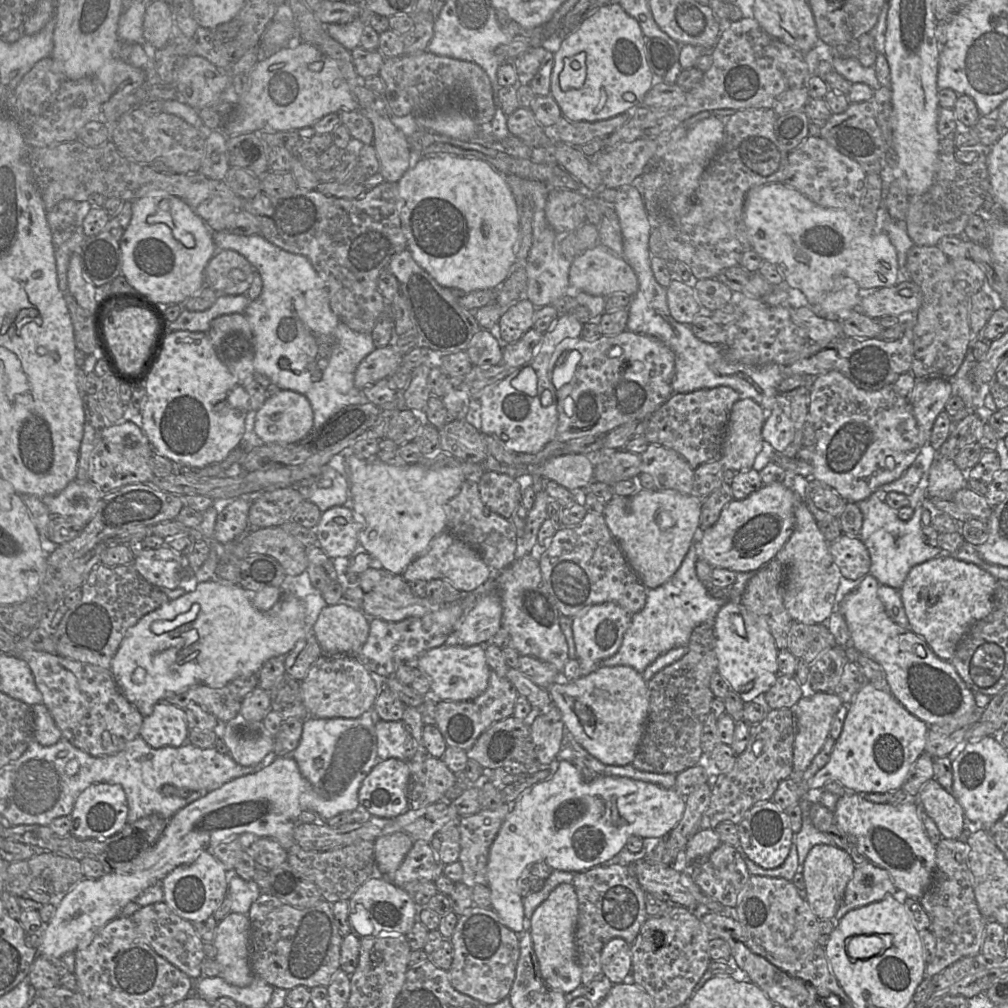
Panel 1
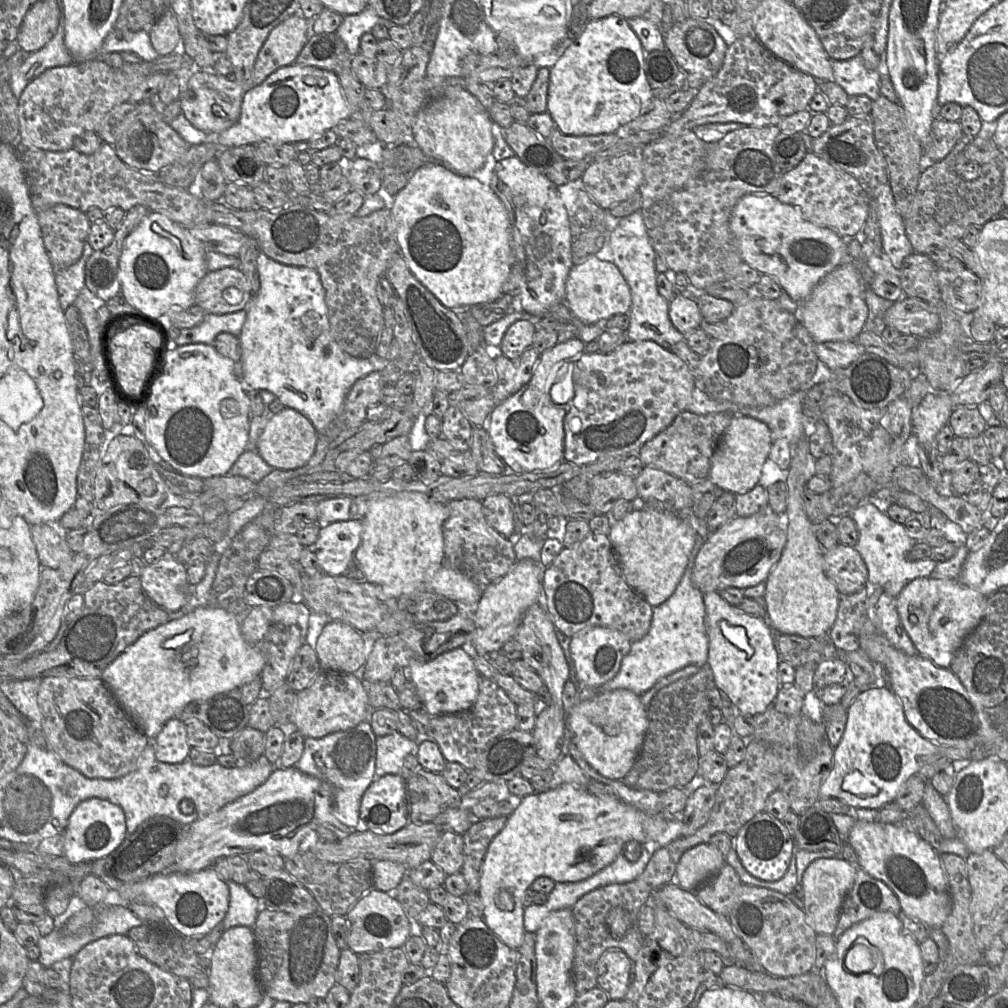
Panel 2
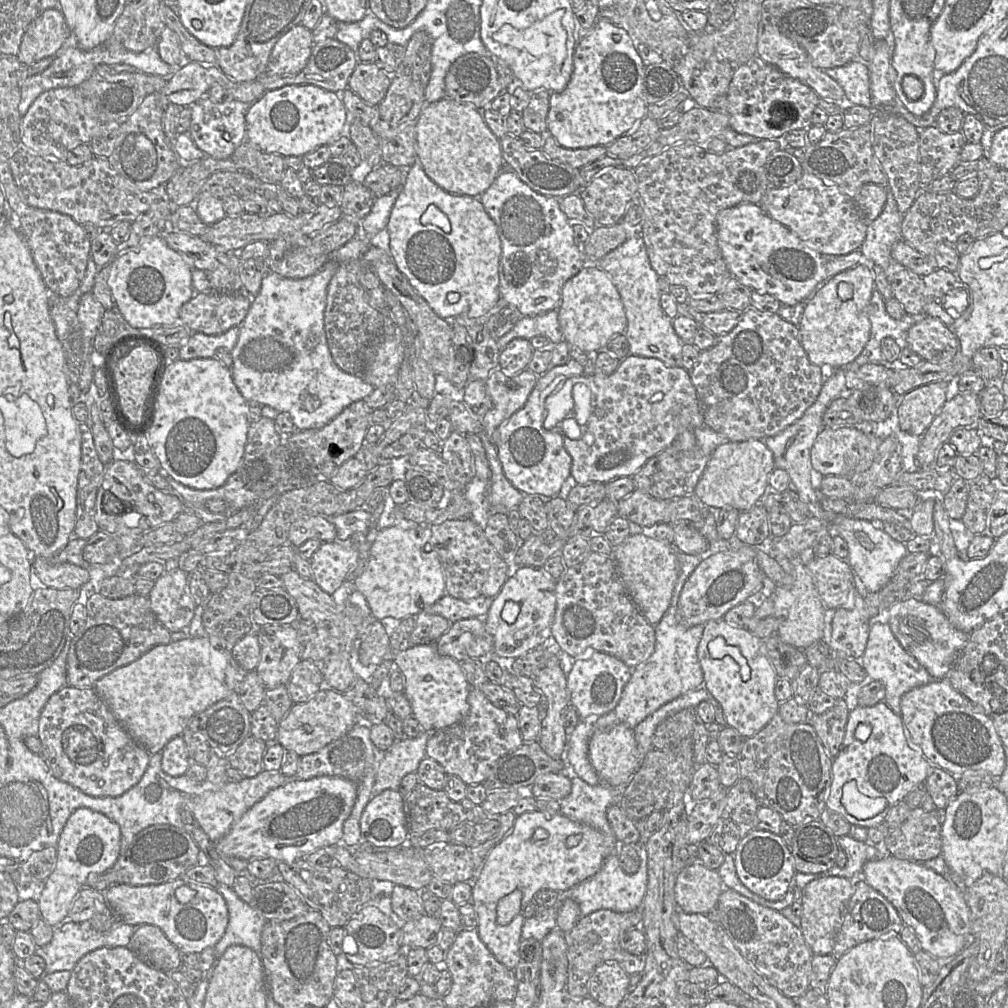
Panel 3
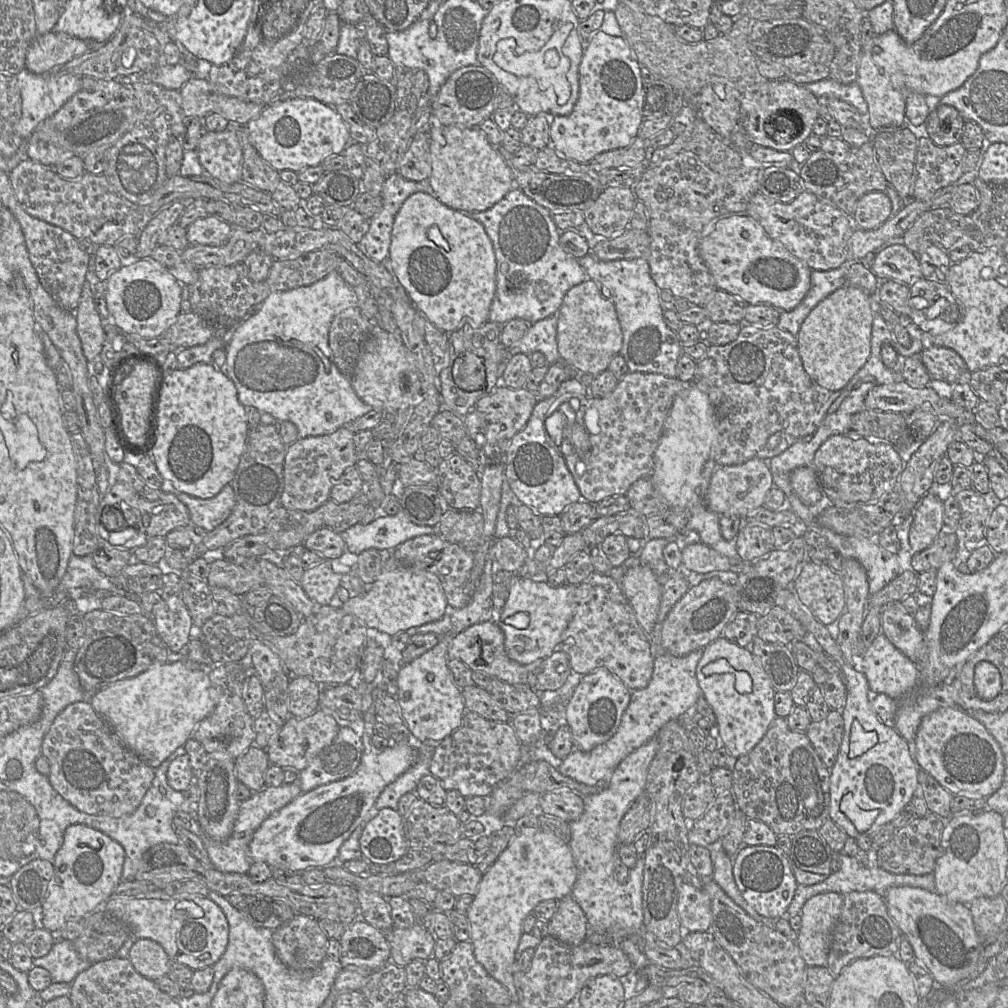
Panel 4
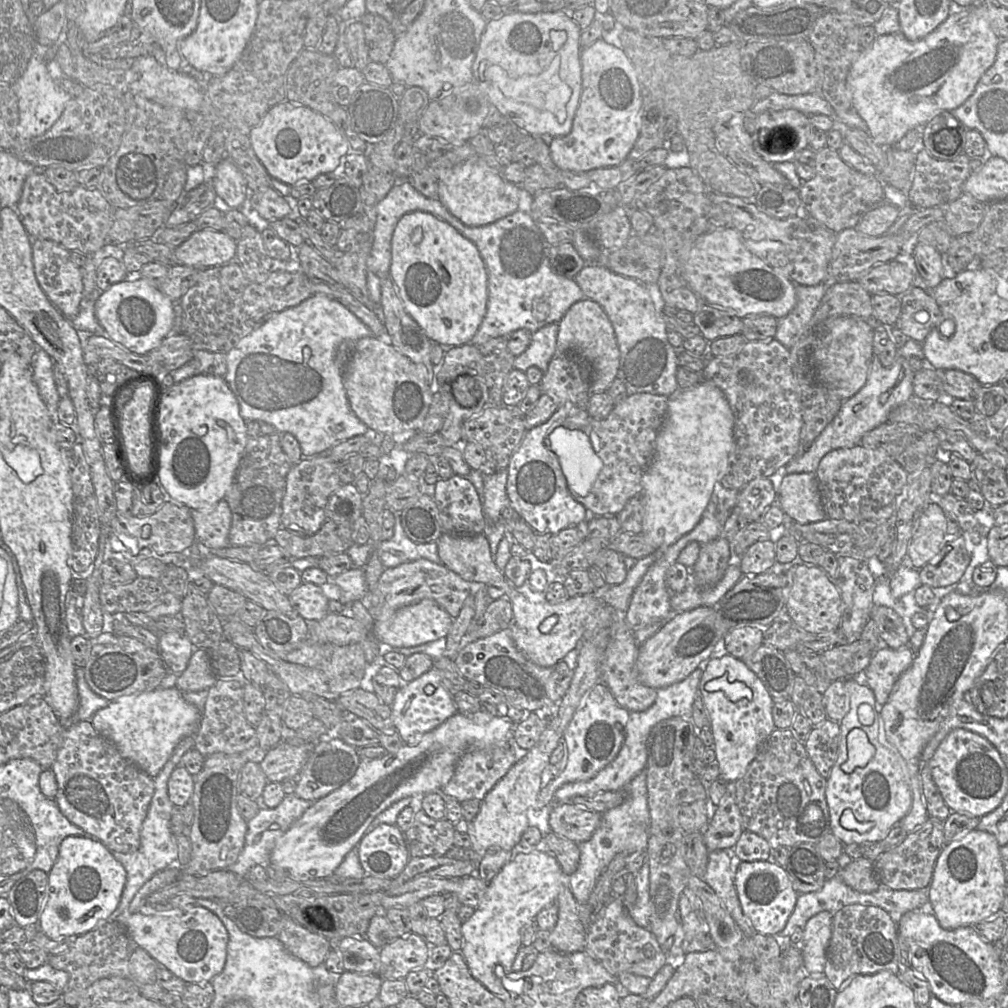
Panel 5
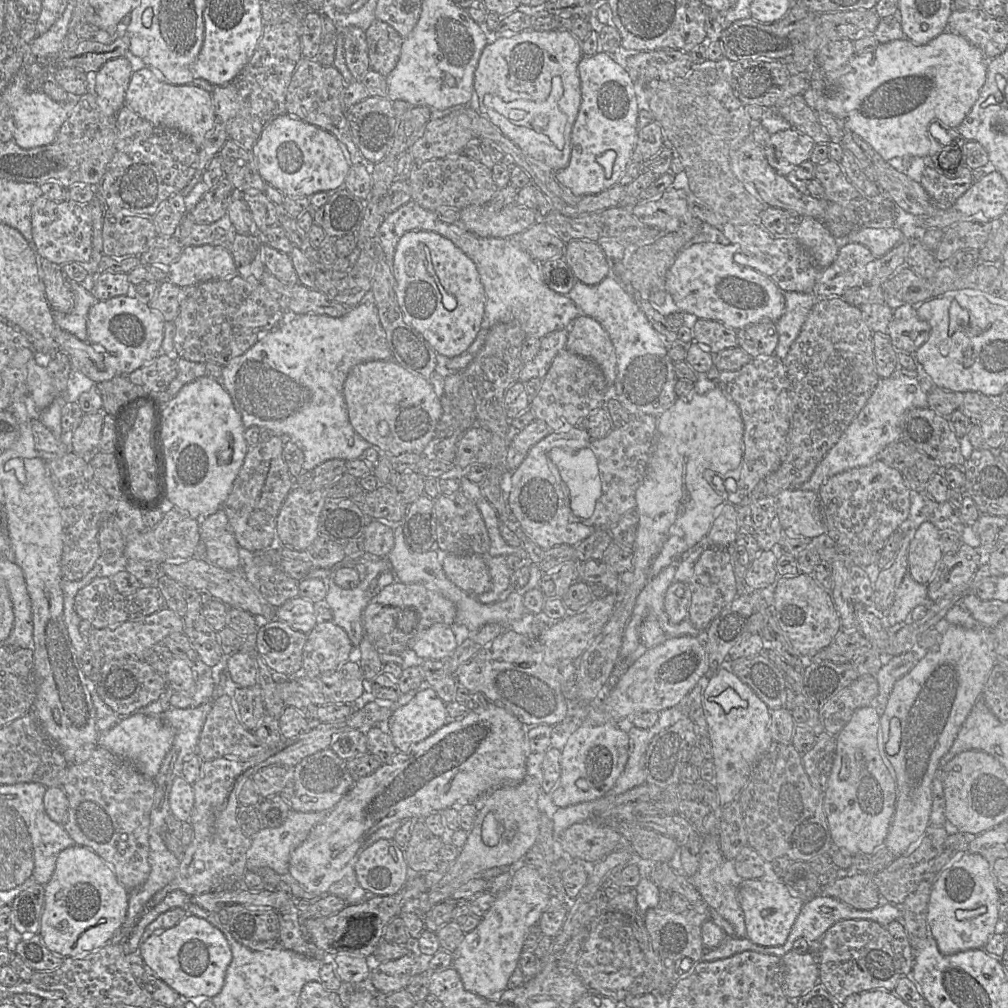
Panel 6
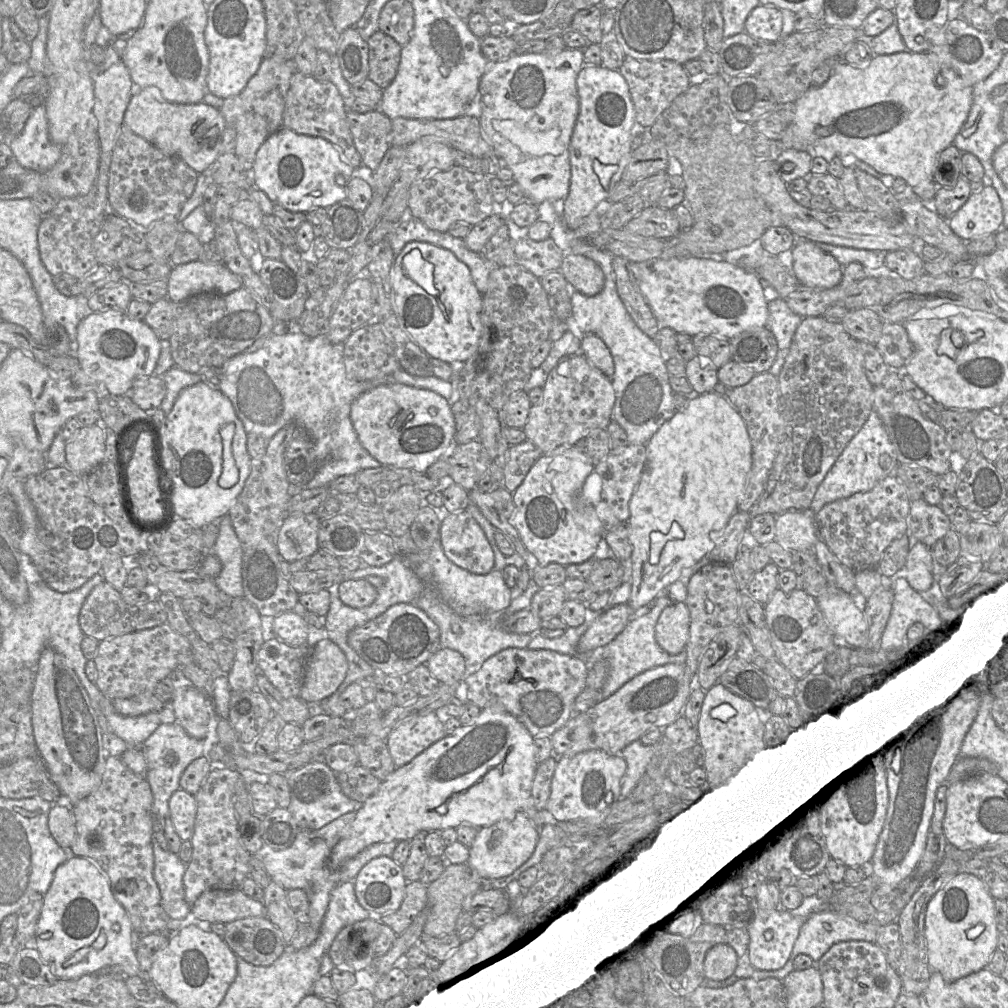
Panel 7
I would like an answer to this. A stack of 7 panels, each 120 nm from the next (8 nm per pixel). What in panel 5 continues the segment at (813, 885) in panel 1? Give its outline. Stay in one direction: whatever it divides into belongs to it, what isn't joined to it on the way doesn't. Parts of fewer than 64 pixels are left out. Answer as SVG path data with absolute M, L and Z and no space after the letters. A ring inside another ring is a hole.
M822 911L811 917L804 927L802 956L805 971L811 977L823 977L827 950L832 935L833 915Z

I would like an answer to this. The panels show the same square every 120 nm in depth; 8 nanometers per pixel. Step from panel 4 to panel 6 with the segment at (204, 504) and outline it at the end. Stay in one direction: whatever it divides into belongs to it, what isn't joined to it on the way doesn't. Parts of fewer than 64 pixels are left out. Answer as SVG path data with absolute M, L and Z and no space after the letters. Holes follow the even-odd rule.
M223 508L198 522L200 538L206 547L206 559L225 570L240 570L242 550Z

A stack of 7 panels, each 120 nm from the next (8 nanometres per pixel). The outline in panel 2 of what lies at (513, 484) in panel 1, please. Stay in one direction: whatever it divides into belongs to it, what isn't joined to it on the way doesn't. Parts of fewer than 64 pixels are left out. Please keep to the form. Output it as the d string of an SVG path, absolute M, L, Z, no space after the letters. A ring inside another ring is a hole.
M496 494L482 500L481 505L486 522L510 540L514 532L511 498L504 494Z

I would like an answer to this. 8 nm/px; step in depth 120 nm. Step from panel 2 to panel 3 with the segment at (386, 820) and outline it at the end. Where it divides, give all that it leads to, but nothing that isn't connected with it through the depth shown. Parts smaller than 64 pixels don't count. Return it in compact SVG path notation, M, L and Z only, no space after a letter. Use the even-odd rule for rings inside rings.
M385 790L372 797L361 817L362 844L373 849L394 849L409 838L405 801L399 790Z

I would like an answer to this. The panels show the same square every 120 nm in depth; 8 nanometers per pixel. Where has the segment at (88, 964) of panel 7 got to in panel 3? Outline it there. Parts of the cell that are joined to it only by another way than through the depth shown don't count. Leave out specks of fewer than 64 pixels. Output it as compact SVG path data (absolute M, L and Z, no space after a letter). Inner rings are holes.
M78 808L69 817L57 843L57 861L39 898L40 916L54 927L68 915L79 891L86 886L90 873L109 871L120 855L119 825L102 813Z

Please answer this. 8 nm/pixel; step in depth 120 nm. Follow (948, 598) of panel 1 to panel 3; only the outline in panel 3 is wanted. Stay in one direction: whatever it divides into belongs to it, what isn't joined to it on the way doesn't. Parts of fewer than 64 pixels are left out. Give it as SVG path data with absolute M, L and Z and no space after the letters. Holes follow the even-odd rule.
M910 597L888 608L888 624L905 651L925 667L933 679L946 679L970 634L954 627L939 605L927 604L921 599Z

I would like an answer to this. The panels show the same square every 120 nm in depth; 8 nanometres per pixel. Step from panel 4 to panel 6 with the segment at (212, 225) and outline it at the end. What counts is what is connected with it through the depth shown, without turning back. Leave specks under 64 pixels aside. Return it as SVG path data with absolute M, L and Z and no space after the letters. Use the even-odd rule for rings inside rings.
M211 244L183 248L168 267L168 280L180 288L236 275L239 274L230 251Z

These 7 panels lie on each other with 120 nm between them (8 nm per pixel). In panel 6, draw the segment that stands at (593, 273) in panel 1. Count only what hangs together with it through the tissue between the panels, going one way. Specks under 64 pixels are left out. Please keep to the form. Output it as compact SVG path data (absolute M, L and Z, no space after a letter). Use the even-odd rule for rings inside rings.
M580 313L568 329L566 349L593 361L601 369L607 385L614 385L616 352L608 333L598 321Z

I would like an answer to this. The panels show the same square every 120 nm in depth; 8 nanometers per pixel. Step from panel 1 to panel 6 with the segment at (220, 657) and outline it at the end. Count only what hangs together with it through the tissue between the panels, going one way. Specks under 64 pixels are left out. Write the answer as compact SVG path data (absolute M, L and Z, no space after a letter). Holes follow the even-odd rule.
M135 712L121 717L111 729L100 733L98 744L131 764L144 776L154 780L172 747L174 731L161 716Z

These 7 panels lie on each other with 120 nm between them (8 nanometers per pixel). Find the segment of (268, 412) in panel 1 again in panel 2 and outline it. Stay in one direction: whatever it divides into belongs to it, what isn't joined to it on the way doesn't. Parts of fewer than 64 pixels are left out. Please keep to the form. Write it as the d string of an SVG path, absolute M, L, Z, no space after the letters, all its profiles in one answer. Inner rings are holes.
M283 407L268 420L257 442L263 460L277 470L294 470L305 466L315 453L317 433L311 421L299 411Z

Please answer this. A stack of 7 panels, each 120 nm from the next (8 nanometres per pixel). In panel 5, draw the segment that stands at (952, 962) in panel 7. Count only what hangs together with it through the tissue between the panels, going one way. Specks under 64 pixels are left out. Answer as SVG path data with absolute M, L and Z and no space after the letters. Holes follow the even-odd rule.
M974 829L942 848L928 886L929 906L943 929L975 926L1000 912L1005 887L997 839L988 832Z

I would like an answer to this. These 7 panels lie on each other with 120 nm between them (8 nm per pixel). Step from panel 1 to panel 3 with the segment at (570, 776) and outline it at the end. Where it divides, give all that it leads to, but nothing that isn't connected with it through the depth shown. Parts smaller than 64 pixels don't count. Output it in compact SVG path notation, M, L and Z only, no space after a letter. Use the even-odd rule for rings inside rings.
M541 810L516 816L512 829L488 854L479 877L472 882L471 902L478 916L477 932L494 957L515 971L525 907L541 889L567 890L591 878L612 852L618 855L618 842L613 833L607 838L599 830L575 822L561 813L546 816ZM519 890L522 893L519 913L506 925L497 922L498 901Z

